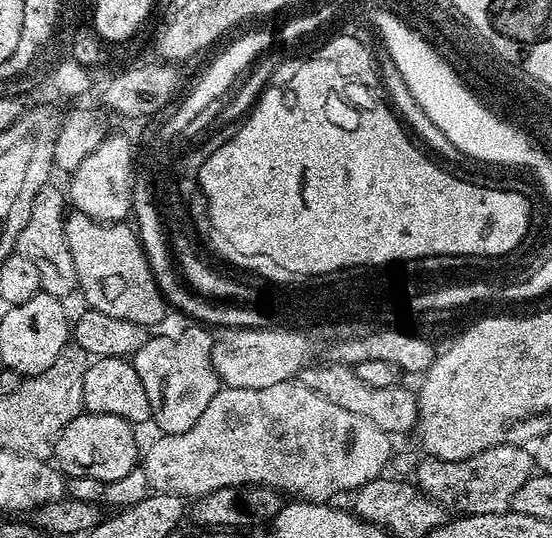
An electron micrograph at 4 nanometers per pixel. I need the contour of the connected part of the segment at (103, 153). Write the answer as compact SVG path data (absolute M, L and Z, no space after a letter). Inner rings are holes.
M111 137L101 146L95 149L88 158L83 161L76 170L70 171L71 194L69 190L69 202L78 213L96 218L99 222L123 222L130 219L133 214L133 203L135 200L135 162L131 159L131 146L123 138Z

